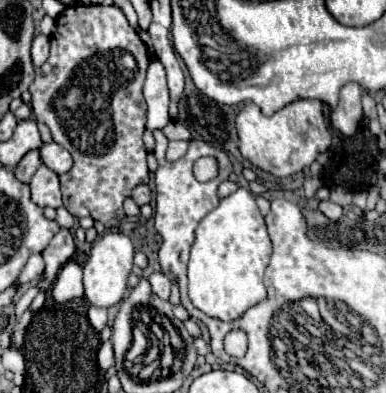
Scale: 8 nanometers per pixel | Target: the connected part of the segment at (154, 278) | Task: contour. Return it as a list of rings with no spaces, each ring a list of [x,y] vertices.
[[[153,272],[153,274],[149,276],[149,282],[151,282],[151,286],[153,286],[153,292],[155,292],[159,298],[163,298],[163,300],[169,298],[171,280],[169,280],[167,274],[163,274],[163,272]]]

